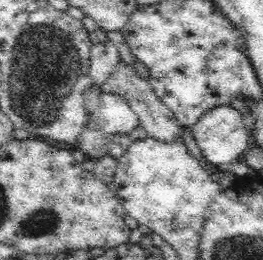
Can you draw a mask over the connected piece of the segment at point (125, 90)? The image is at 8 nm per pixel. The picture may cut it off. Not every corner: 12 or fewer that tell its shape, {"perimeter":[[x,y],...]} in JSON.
{"perimeter":[[120,62],[100,85],[125,97],[148,138],[182,142],[184,129],[148,80]]}

